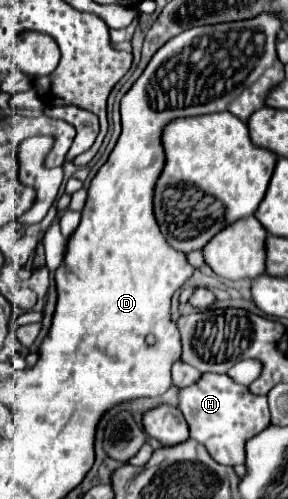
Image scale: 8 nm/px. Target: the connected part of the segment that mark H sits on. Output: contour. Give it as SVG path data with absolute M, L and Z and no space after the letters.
M202 374L192 386L178 392L178 408L190 426L190 436L204 444L210 456L224 466L242 464L244 442L270 424L266 396L254 396L246 386L236 384L228 374Z

